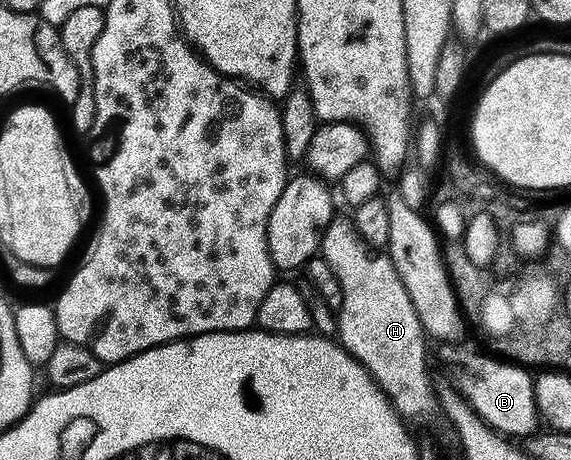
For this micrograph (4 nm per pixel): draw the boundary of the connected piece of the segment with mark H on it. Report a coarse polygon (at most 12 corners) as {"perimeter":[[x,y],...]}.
{"perimeter":[[350,218],[319,255],[343,290],[336,336],[402,418],[439,409],[390,258]]}

